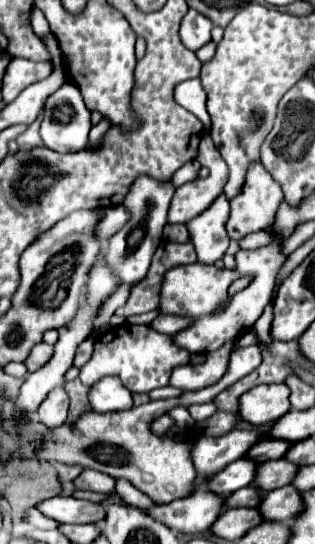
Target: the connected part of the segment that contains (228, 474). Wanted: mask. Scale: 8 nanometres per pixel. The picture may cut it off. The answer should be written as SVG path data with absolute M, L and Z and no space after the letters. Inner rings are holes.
M247 457L245 459L237 459L235 463L229 463L223 471L219 471L207 483L207 489L209 491L217 491L219 495L229 497L237 489L251 485L255 475L257 475L257 461L247 459Z

